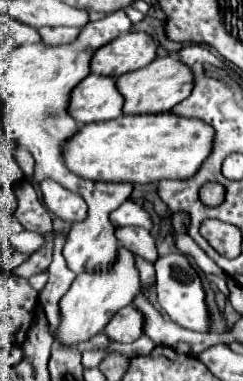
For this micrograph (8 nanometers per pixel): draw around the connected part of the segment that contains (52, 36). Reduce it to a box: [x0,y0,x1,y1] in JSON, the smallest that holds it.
[39,27,79,45]

